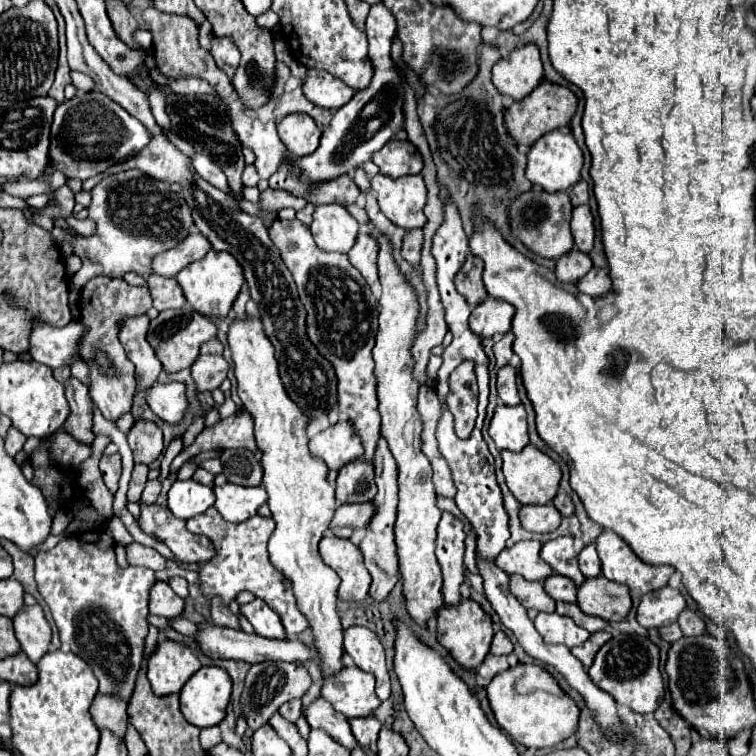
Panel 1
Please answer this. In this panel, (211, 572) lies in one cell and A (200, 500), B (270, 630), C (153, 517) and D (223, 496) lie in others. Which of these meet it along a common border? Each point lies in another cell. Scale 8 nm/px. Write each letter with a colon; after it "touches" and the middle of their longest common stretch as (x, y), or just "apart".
A: touches (199, 513)
B: touches (276, 613)
C: touches (204, 537)
D: touches (228, 520)

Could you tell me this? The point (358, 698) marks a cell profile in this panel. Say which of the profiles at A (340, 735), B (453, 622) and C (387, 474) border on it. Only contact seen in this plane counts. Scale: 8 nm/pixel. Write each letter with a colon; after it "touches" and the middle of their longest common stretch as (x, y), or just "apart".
A: touches (334, 708)
B: apart
C: apart

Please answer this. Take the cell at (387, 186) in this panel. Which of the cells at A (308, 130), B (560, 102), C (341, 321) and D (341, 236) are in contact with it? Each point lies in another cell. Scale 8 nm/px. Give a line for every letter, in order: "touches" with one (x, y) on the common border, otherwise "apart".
A: apart
B: apart
C: apart
D: apart

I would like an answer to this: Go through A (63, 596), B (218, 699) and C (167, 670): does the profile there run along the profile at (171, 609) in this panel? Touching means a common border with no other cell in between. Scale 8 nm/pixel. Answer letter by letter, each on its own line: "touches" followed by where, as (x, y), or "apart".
A: touches (148, 597)
B: apart
C: apart

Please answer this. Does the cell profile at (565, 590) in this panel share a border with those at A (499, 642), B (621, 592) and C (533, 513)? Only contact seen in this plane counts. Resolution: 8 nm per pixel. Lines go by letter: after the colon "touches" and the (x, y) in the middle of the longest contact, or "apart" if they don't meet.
A: apart
B: touches (576, 594)
C: apart

